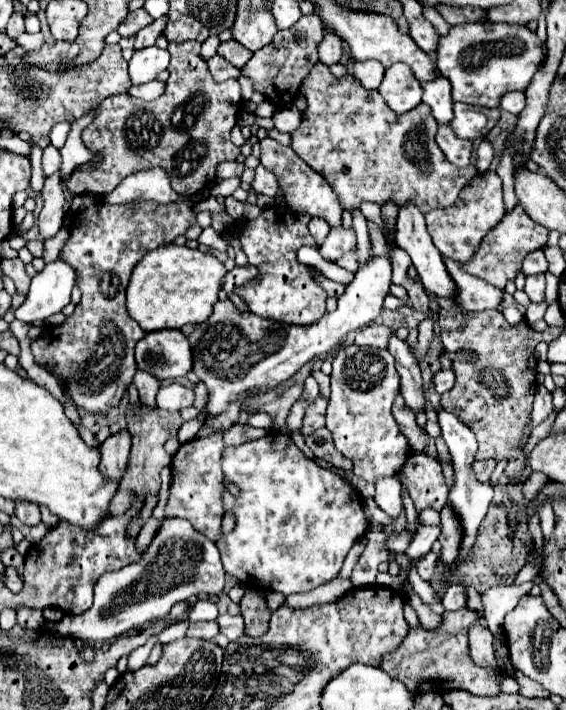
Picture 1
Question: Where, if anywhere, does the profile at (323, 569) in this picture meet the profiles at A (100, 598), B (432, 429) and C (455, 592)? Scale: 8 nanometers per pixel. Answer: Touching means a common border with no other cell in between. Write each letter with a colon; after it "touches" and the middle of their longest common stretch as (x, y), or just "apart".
A: touches (220, 557)
B: apart
C: apart

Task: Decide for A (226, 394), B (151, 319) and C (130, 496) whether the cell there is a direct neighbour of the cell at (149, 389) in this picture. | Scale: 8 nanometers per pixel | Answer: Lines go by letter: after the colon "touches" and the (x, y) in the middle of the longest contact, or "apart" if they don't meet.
A: apart
B: apart
C: touches (149, 409)

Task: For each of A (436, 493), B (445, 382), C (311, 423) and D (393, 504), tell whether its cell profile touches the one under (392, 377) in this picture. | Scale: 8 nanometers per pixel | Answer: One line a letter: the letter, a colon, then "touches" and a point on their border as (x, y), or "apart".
A: touches (402, 464)
B: apart
C: touches (325, 413)
D: touches (385, 477)

